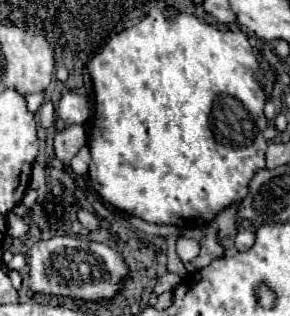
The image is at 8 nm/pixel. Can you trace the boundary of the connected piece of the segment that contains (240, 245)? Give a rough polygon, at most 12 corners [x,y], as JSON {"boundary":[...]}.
{"boundary":[[239,230],[235,248],[239,252],[249,250],[255,242],[251,230]]}

